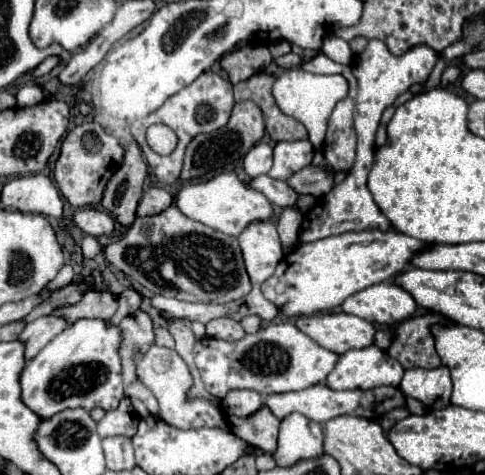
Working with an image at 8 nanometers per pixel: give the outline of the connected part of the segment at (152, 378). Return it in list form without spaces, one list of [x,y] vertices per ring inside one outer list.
[[[153,345],[143,357],[137,355],[135,363],[137,363],[139,381],[143,381],[153,391],[153,395],[157,397],[159,407],[161,407],[159,409],[161,411],[159,417],[165,423],[169,423],[169,425],[173,425],[177,429],[191,429],[191,427],[221,427],[221,429],[229,429],[227,415],[225,415],[223,409],[217,409],[207,399],[195,399],[195,401],[187,399],[187,389],[193,385],[193,379],[191,379],[191,373],[189,373],[185,361],[177,355],[177,351]]]

